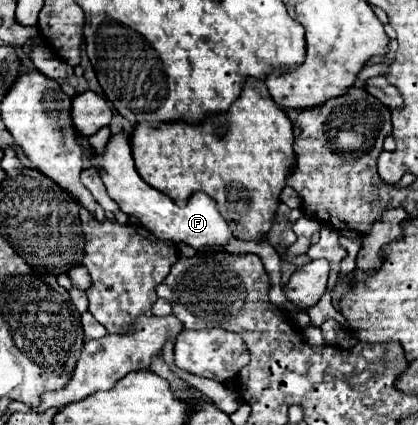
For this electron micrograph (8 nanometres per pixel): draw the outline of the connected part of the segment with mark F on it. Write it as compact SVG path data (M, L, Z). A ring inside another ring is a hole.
M123 132L111 136L101 154L91 156L91 166L99 170L99 176L105 184L109 196L119 204L121 212L125 212L129 218L137 218L139 224L145 226L153 236L171 240L175 244L185 242L197 250L203 246L223 246L225 242L235 238L229 224L219 216L215 200L207 198L207 194L197 192L189 198L189 202L185 206L177 206L163 192L145 184L133 166L129 138Z

